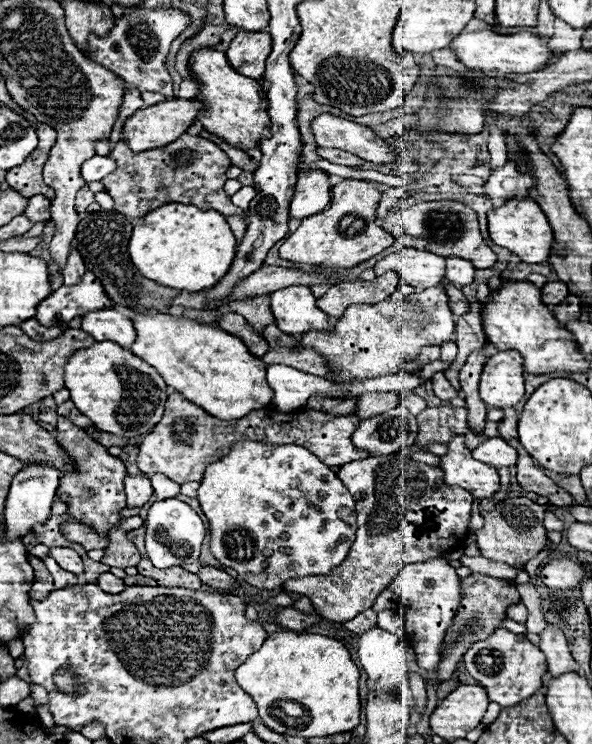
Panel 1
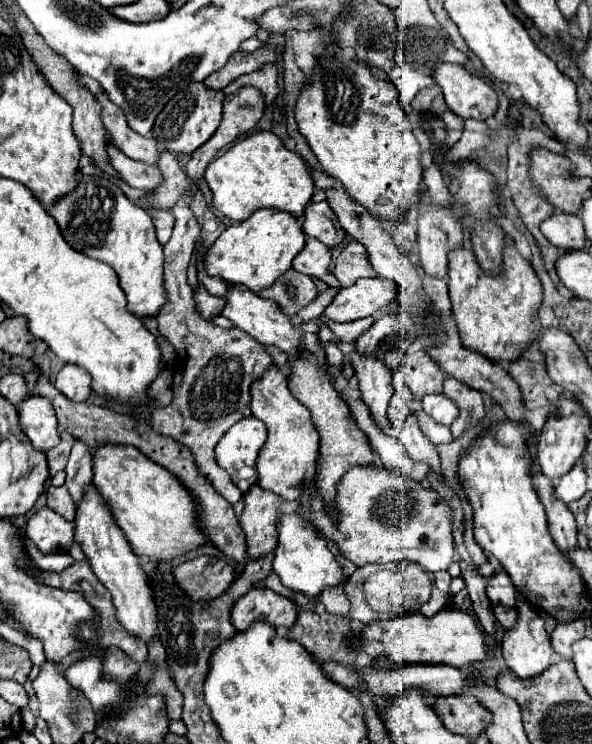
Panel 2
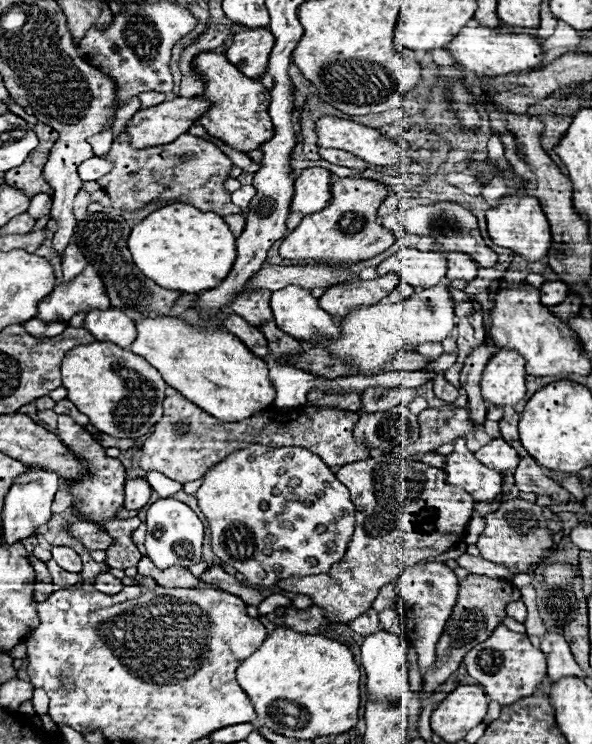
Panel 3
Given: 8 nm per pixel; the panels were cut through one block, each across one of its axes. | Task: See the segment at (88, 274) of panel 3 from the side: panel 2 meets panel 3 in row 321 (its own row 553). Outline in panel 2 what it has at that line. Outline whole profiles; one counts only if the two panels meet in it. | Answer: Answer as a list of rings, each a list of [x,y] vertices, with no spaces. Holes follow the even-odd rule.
[[[42,508],[28,520],[26,534],[44,554],[70,552],[74,544],[74,522],[66,522],[50,508]]]

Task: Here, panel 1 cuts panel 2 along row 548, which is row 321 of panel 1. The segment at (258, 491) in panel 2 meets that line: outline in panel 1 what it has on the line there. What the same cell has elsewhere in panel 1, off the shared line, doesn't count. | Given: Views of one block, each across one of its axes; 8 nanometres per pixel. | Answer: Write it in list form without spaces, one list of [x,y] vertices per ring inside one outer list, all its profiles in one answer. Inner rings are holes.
[[[268,294],[262,296],[252,296],[248,300],[236,300],[230,302],[228,308],[236,314],[242,314],[246,318],[246,322],[256,328],[258,332],[262,332],[268,324],[274,324],[274,316],[268,304]]]

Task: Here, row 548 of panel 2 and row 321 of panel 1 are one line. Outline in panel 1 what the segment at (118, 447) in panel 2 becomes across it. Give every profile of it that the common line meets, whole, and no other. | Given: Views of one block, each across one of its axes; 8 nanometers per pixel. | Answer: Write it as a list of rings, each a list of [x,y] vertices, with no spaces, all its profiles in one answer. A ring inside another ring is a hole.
[[[138,314],[132,322],[138,338],[130,350],[154,366],[168,386],[176,388],[184,398],[198,404],[208,414],[220,420],[240,420],[272,402],[274,392],[266,382],[266,364],[252,356],[236,336],[170,314]]]

